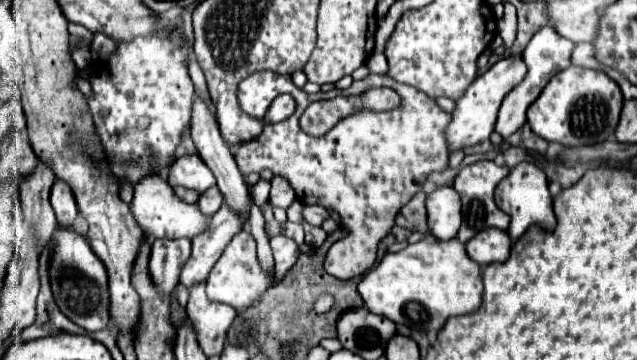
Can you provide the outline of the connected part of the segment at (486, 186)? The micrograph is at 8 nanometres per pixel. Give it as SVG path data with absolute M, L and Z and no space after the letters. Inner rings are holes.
M477 161L473 165L463 167L457 173L453 187L461 195L461 203L463 203L463 223L461 223L461 229L457 233L457 239L461 243L467 243L467 239L477 235L485 227L497 227L497 229L503 229L503 231L509 227L507 215L503 211L499 211L499 207L493 201L493 191L497 187L497 183L503 177L507 177L507 173L509 173L509 167L495 165L493 161Z

